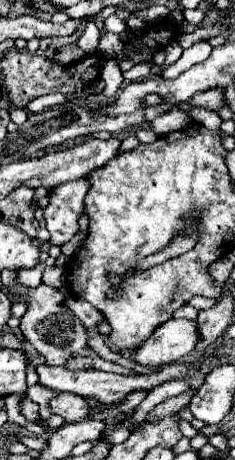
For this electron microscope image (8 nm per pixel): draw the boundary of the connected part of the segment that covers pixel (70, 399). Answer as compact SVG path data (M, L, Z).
M62 392L54 400L50 400L50 406L52 406L54 414L62 416L66 422L84 420L90 414L90 404L86 402L84 396L78 396L78 394Z

